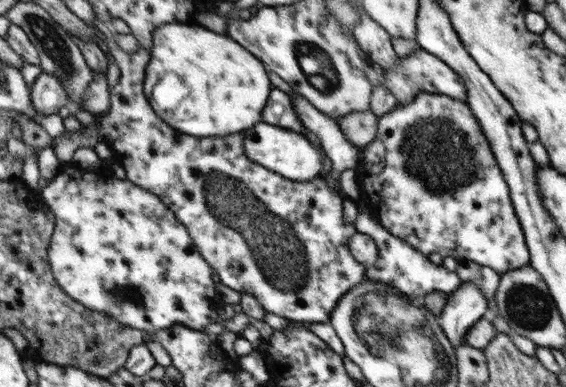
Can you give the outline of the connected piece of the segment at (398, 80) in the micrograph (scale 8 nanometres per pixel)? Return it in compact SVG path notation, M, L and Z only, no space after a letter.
M423 49L409 52L407 56L400 56L396 69L384 69L384 84L395 96L396 106L407 105L421 92L443 94L463 102L468 99L463 78L436 55L427 53Z

